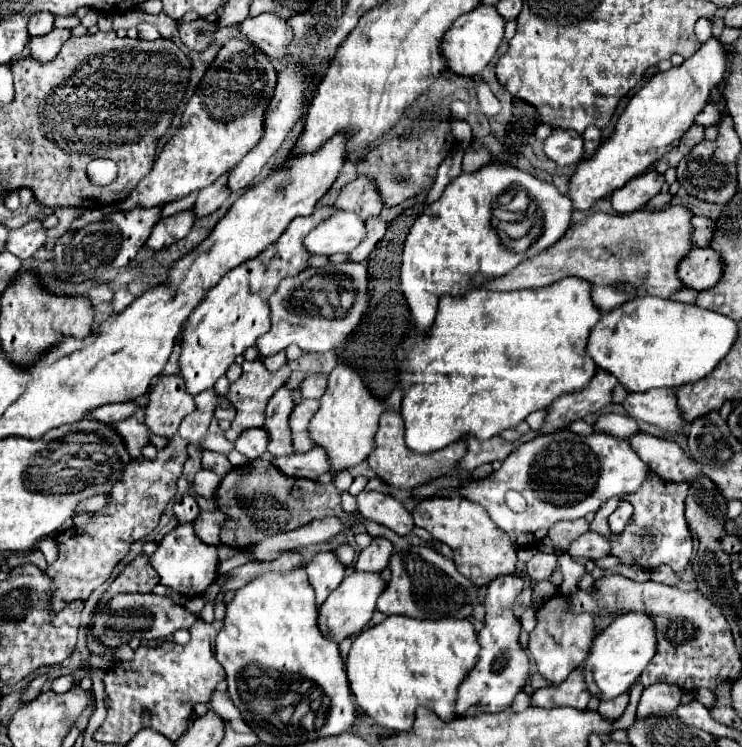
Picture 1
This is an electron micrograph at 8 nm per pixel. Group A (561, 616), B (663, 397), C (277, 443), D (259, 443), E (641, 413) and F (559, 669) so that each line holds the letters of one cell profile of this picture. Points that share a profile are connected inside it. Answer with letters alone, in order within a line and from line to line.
A F
B E
C
D

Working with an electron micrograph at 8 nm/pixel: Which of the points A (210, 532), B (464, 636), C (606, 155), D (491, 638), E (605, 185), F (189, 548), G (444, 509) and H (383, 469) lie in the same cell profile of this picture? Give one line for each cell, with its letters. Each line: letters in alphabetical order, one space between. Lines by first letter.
A
B
C E
D
F
G
H

